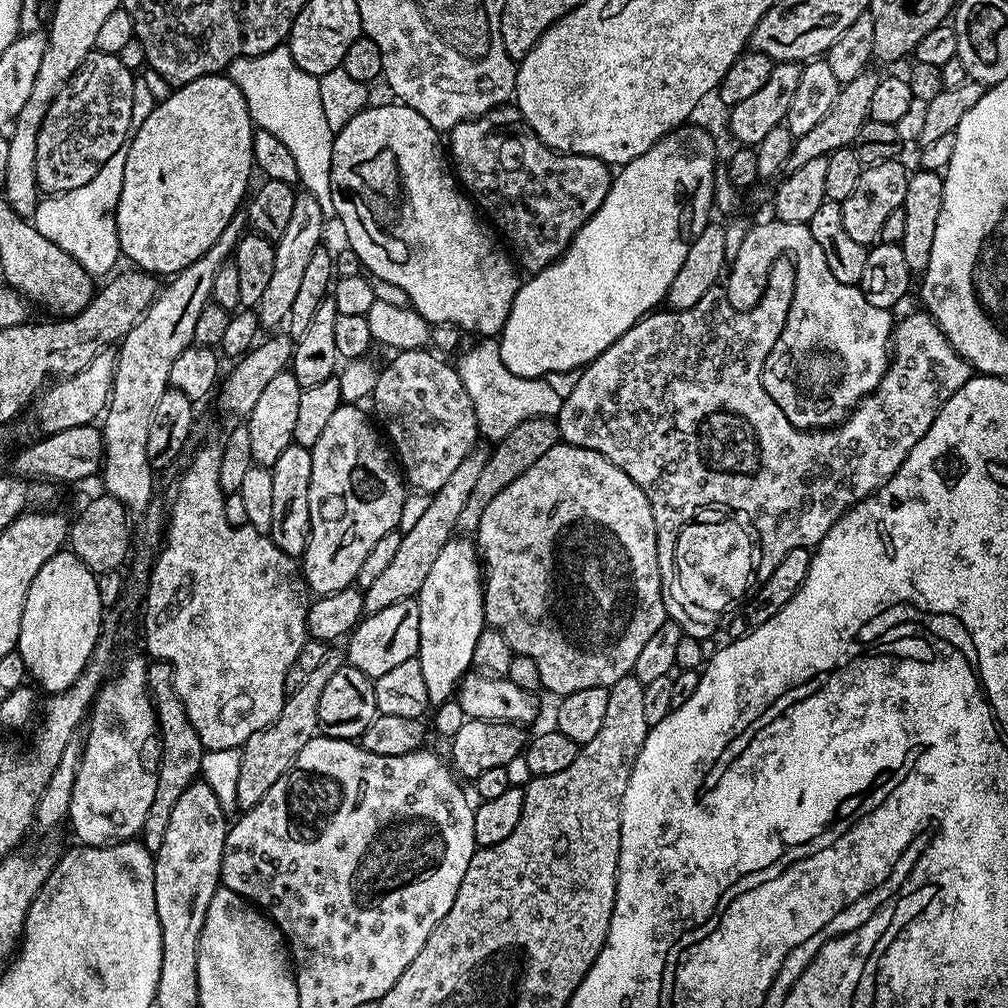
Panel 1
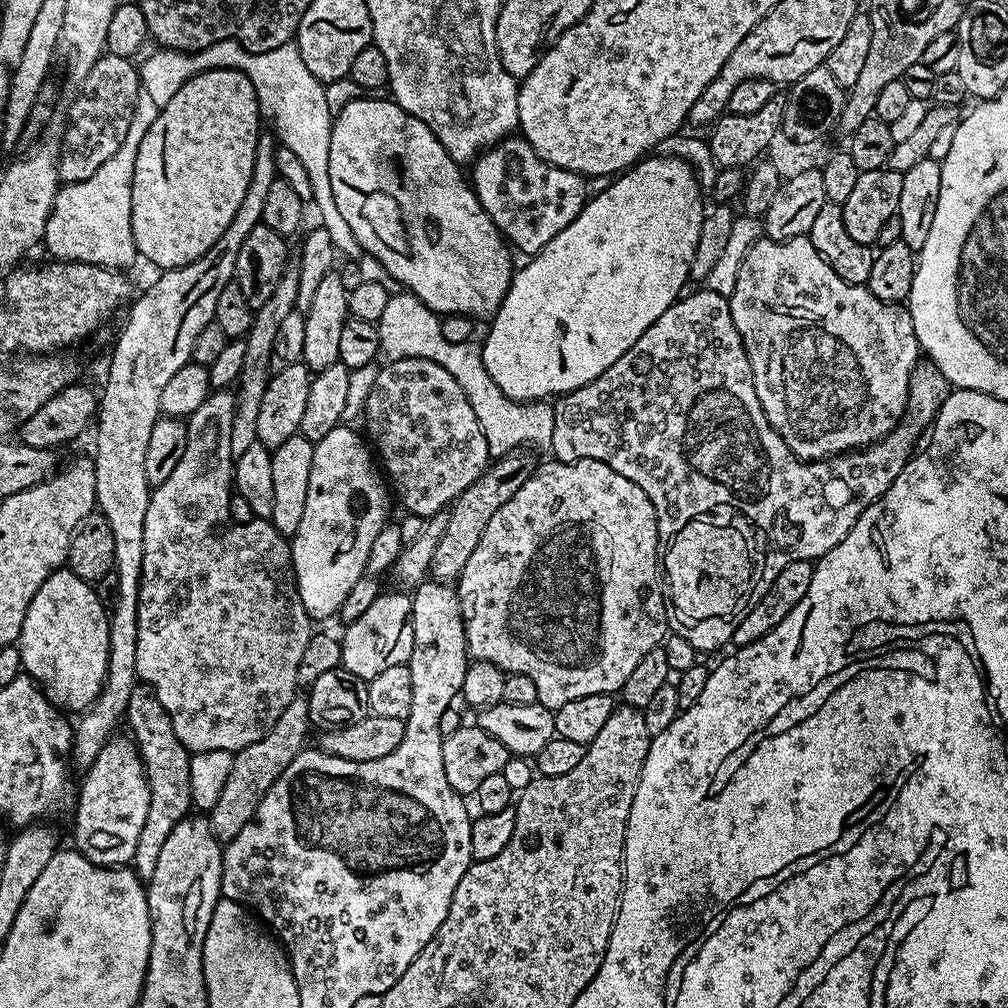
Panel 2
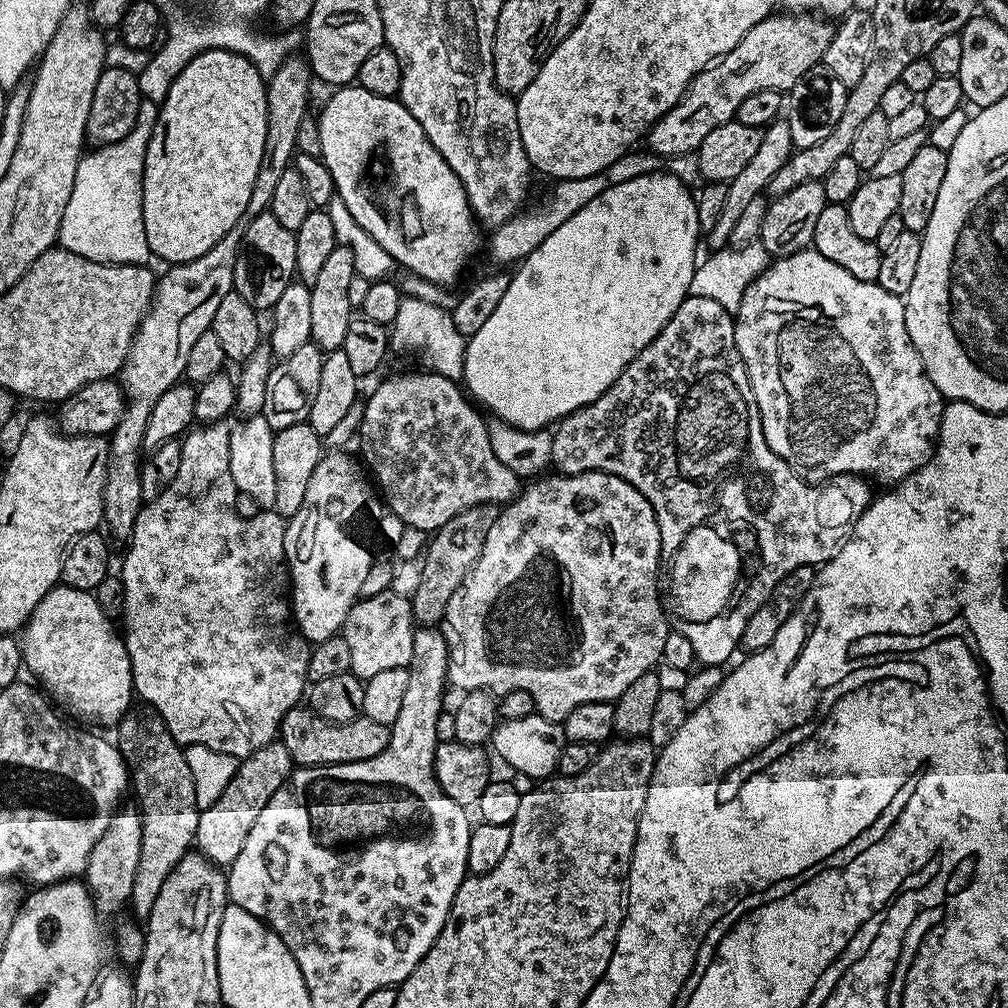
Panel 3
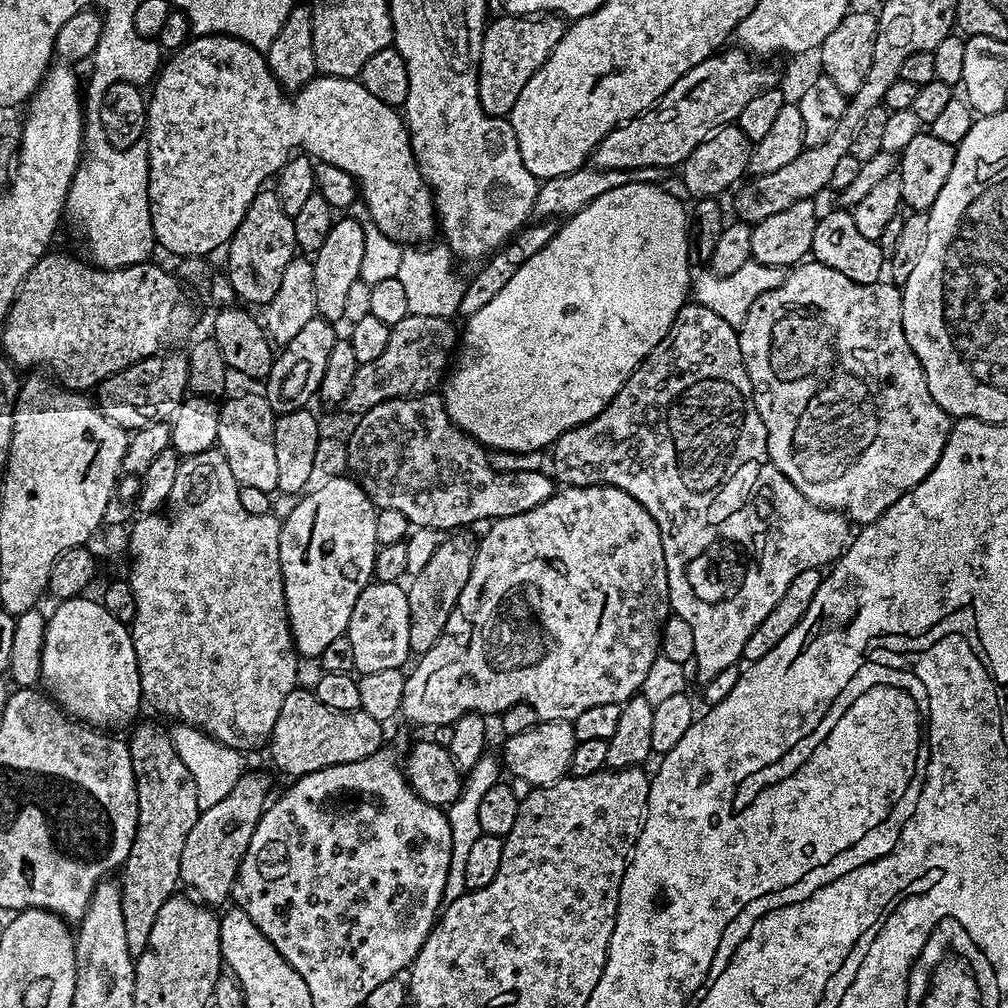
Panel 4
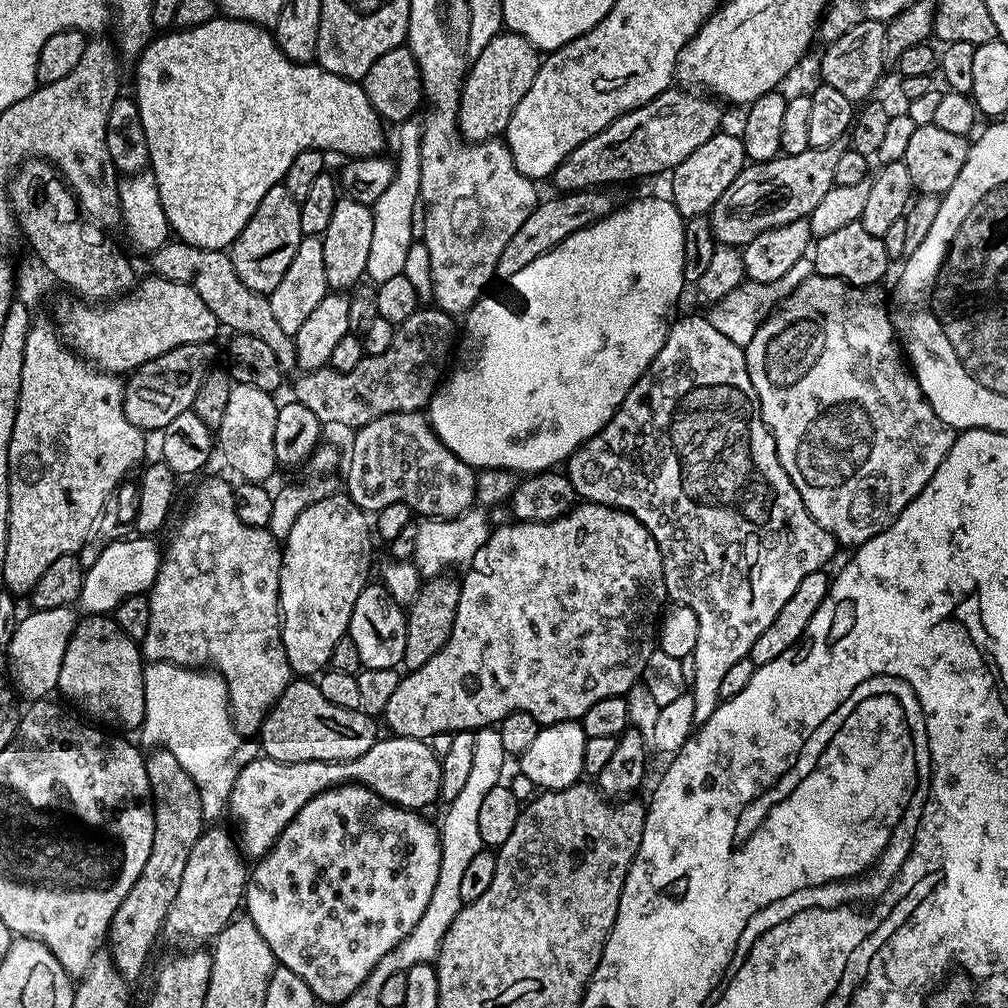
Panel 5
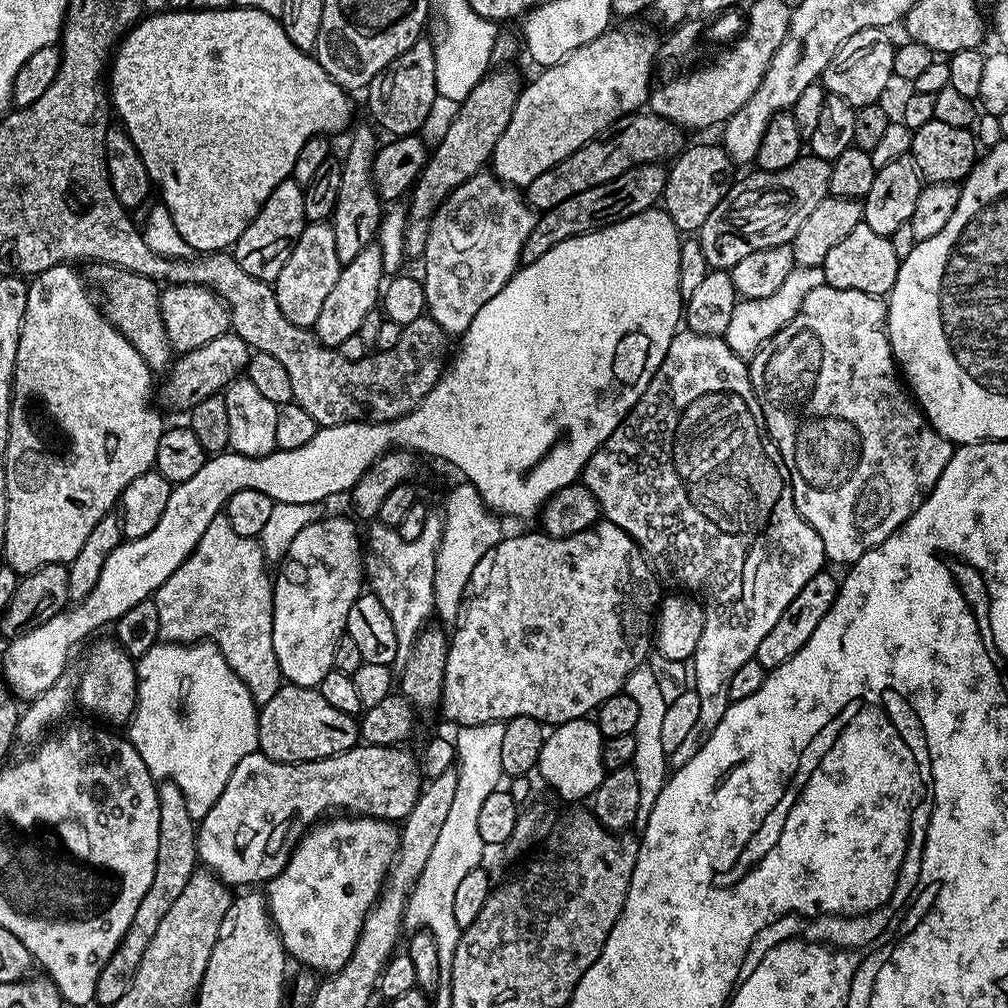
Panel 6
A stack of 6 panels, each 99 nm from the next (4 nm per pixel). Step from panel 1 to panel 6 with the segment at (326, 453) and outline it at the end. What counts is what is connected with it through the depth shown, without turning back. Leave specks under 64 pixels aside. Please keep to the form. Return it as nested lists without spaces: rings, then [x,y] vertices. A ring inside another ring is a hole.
[[[337,514],[314,521],[306,530],[298,530],[294,542],[290,542],[290,550],[279,561],[280,573],[275,573],[272,586],[272,637],[280,675],[289,684],[319,689],[322,678],[334,670],[338,638],[346,635],[350,606],[354,606],[366,584],[362,536],[356,533],[357,521],[352,520]]]

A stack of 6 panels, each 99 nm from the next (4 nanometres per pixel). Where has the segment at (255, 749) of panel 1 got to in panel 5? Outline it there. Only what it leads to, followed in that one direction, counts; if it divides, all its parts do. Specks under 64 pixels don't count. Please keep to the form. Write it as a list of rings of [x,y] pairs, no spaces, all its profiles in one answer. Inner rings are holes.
[[[205,827],[204,833],[194,842],[194,850],[190,850],[190,859],[186,862],[186,871],[182,873],[182,886],[178,886],[178,898],[174,898],[174,906],[170,906],[170,914],[164,923],[163,939],[176,946],[204,946],[204,943],[215,941],[216,935],[228,925],[241,911],[244,902],[244,888],[250,875],[249,865],[240,851],[237,837],[224,828]]]

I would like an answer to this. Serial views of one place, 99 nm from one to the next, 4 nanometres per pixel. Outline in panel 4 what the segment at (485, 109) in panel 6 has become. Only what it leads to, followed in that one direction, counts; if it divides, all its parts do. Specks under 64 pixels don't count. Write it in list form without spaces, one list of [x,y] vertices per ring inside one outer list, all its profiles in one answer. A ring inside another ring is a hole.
[[[500,14],[484,29],[482,54],[478,70],[478,98],[491,116],[507,117],[518,94],[534,78],[541,66],[550,58],[554,46],[558,46],[564,37],[565,17],[559,14],[533,14],[530,16],[513,16]]]

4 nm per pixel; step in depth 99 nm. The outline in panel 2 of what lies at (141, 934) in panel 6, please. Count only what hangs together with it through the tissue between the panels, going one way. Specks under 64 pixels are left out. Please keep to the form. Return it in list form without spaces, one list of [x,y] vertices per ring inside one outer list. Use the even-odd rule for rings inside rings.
[[[138,682],[130,694],[126,728],[127,724],[127,731],[136,749],[140,751],[150,790],[150,810],[146,810],[146,822],[142,826],[142,834],[138,834],[138,850],[132,859],[136,875],[147,882],[154,874],[154,866],[158,866],[158,854],[161,853],[166,838],[170,838],[170,830],[174,830],[174,826],[178,826],[178,822],[189,815],[193,807],[190,790],[192,756],[188,748],[178,742],[170,714],[166,714],[162,702],[158,702],[154,690],[146,683]]]

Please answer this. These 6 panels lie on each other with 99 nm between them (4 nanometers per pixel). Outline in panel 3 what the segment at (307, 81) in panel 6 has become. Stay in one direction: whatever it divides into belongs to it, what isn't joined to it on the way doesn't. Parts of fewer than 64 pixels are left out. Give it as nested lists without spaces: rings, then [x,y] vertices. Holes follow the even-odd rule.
[[[206,50],[194,58],[172,80],[170,90],[166,94],[164,103],[159,105],[156,113],[156,125],[154,134],[148,143],[146,150],[146,162],[144,163],[144,177],[142,178],[142,218],[146,226],[146,242],[149,253],[153,257],[165,260],[165,265],[175,266],[185,264],[191,260],[202,258],[222,239],[222,237],[237,227],[244,220],[246,202],[250,202],[250,190],[254,190],[254,178],[258,178],[258,166],[262,162],[262,146],[266,142],[266,80],[260,75],[251,62],[242,54],[234,54],[230,50]],[[340,86],[333,92],[336,93],[325,102],[324,109],[321,110],[320,116],[318,115],[318,127],[320,130],[320,156],[334,178],[336,196],[342,202],[346,202],[346,210],[350,210],[354,222],[358,222],[358,226],[362,226],[362,230],[366,230],[366,234],[370,234],[370,238],[374,238],[374,242],[378,242],[378,246],[382,246],[382,250],[386,250],[386,254],[390,254],[393,262],[399,267],[401,264],[406,270],[405,273],[420,276],[422,279],[439,286],[454,283],[463,274],[468,259],[479,248],[480,250],[482,248],[482,242],[480,246],[482,228],[476,217],[472,215],[472,207],[468,202],[468,195],[462,186],[462,182],[454,174],[454,170],[450,170],[450,166],[446,166],[446,158],[442,158],[442,154],[438,154],[438,150],[434,150],[430,138],[426,138],[426,134],[420,123],[414,118],[414,114],[410,114],[410,110],[406,110],[406,106],[401,104],[399,99],[370,94],[370,90],[359,86]]]

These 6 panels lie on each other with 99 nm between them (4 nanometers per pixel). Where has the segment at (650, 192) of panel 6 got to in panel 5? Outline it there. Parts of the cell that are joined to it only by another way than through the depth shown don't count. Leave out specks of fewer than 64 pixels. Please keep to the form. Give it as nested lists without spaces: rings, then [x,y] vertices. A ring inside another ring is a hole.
[[[585,190],[583,192],[565,192],[563,194],[552,194],[549,200],[541,199],[536,205],[536,209],[518,226],[518,231],[514,233],[514,238],[506,242],[506,250],[502,250],[502,258],[498,258],[496,267],[496,280],[507,282],[518,274],[518,270],[523,270],[525,266],[530,266],[534,258],[549,252],[554,246],[558,246],[570,234],[590,226],[595,220],[606,218],[618,207],[618,201],[612,190]]]

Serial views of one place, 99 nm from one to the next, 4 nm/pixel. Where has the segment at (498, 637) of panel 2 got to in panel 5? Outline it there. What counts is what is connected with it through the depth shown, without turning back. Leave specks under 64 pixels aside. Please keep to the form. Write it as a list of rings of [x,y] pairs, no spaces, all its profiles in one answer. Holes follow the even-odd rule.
[[[587,502],[577,503],[568,512],[566,516],[559,516],[557,520],[550,522],[511,522],[512,524],[504,524],[501,528],[493,527],[488,533],[488,541],[482,546],[482,550],[478,550],[478,554],[474,554],[471,564],[467,565],[465,576],[460,580],[460,597],[458,598],[458,610],[454,618],[454,626],[450,630],[450,638],[446,642],[446,646],[442,646],[442,650],[438,650],[438,654],[434,654],[434,658],[430,658],[430,662],[426,662],[426,666],[422,666],[418,670],[408,672],[401,675],[394,694],[390,697],[390,703],[386,706],[386,710],[382,713],[382,720],[388,723],[387,731],[393,736],[405,736],[406,738],[414,738],[425,742],[431,741],[434,734],[439,732],[467,732],[469,730],[484,730],[489,726],[499,725],[501,720],[505,720],[512,712],[528,712],[542,726],[546,724],[557,724],[563,720],[579,721],[585,714],[586,710],[590,710],[590,706],[594,706],[594,702],[602,702],[602,698],[610,698],[611,696],[624,696],[628,694],[633,687],[641,679],[644,673],[644,667],[650,654],[658,648],[658,621],[661,619],[662,613],[666,608],[668,600],[668,591],[666,590],[666,582],[664,581],[664,567],[662,566],[662,554],[658,550],[658,542],[654,542],[654,538],[650,534],[650,530],[646,530],[646,526],[642,526],[642,522],[638,522],[638,518],[634,518],[629,512],[624,512],[620,508],[611,508],[605,504],[589,504]]]

